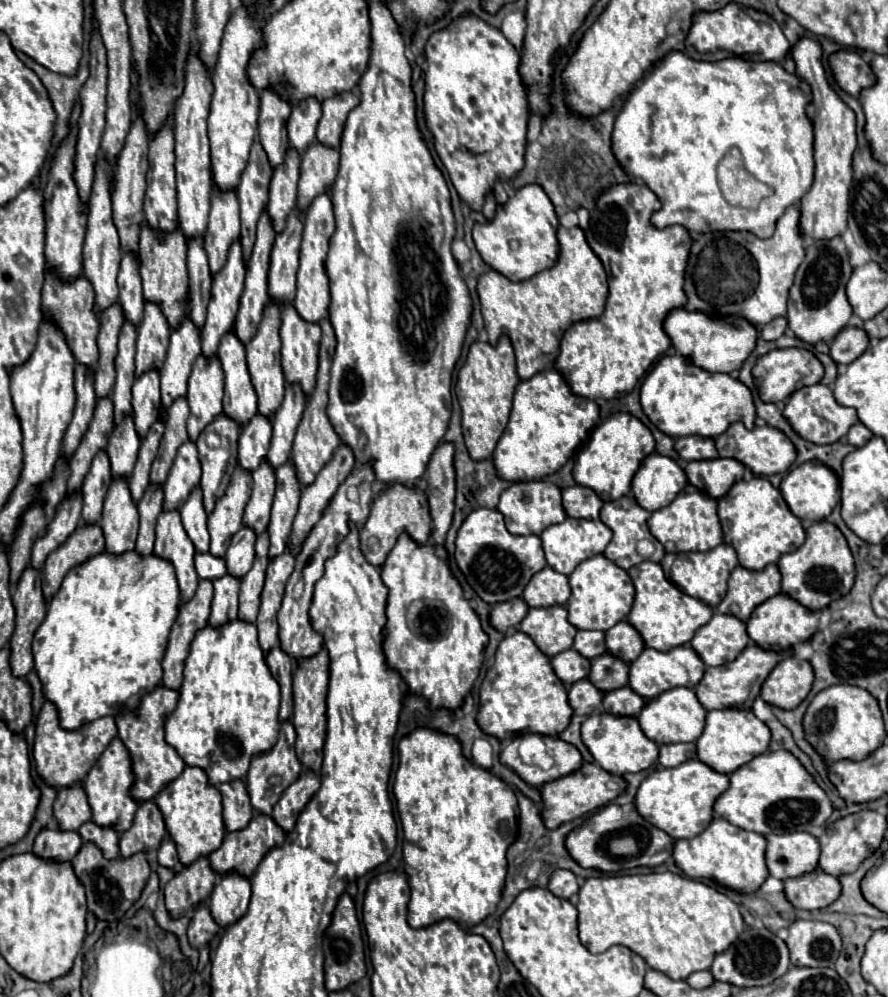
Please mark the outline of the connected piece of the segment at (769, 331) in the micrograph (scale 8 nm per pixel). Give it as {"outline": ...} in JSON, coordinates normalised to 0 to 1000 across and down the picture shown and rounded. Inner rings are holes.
{"outline":[[[875,318],[875,320],[866,322],[864,326],[859,326],[859,330],[857,330],[857,340],[859,340],[859,342],[873,342],[873,340],[877,340],[877,338],[884,334],[884,330],[886,330],[886,320]]]}

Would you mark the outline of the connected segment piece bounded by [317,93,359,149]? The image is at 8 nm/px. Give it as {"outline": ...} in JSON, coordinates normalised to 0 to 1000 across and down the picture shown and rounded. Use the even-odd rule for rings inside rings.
{"outline":[[[382,93],[382,97],[373,97],[361,105],[364,117],[357,125],[357,141],[366,147],[382,149],[382,133],[386,133],[386,121],[391,113],[404,103],[404,97],[398,93]]]}

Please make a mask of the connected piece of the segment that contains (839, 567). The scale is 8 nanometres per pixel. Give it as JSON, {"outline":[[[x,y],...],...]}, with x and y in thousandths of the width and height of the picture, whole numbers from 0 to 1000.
{"outline":[[[922,523],[909,531],[909,543],[893,555],[880,557],[880,593],[913,613],[922,613],[958,595],[963,583],[963,565],[949,535],[934,523]]]}

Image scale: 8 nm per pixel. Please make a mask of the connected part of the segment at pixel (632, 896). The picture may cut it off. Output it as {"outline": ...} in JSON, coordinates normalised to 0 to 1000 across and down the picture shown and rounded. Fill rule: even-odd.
{"outline":[[[753,874],[661,882],[652,892],[650,914],[652,942],[666,956],[702,948],[758,984],[798,972],[805,958],[814,956],[839,932],[832,908],[819,898]]]}

